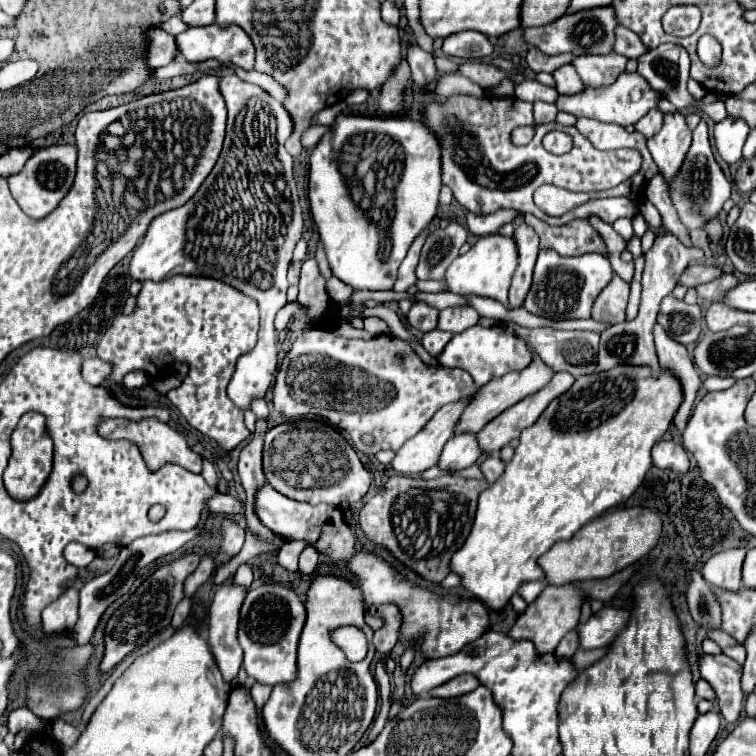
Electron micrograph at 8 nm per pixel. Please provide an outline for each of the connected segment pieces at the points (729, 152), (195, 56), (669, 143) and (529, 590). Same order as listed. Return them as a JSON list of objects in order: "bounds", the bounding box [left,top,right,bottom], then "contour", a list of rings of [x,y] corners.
[{"bounds":[715,118,749,166],"contour":[[[725,118],[715,124],[715,146],[721,154],[721,158],[733,166],[741,162],[741,148],[745,144],[745,138],[749,134],[749,126],[743,120]]]},{"bounds":[177,26,255,70],"contour":[[[193,26],[177,36],[177,46],[181,56],[189,62],[201,62],[207,58],[217,58],[221,62],[233,62],[243,70],[253,70],[255,66],[255,46],[241,26]]]},{"bounds":[647,112,691,182],"contour":[[[681,112],[665,114],[663,128],[647,140],[647,146],[663,178],[673,182],[683,166],[687,148],[691,148],[691,130],[685,124],[685,116]]]},{"bounds":[519,582,545,604],"contour":[[[527,582],[527,584],[523,584],[521,588],[519,588],[519,596],[529,604],[529,602],[533,602],[537,596],[539,596],[539,592],[545,588],[545,584],[543,582]]]}]

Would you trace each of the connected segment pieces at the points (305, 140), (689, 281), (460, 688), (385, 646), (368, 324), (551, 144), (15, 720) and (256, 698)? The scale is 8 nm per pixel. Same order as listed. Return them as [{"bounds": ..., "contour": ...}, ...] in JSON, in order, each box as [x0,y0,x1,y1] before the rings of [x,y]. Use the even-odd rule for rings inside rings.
[{"bounds":[301,125,330,150],"contour":[[[323,125],[311,126],[311,128],[307,129],[301,137],[303,147],[306,150],[312,150],[322,136],[326,134],[326,130],[329,132],[330,127],[326,128],[326,126]]]},{"bounds":[679,264,721,286],"contour":[[[689,264],[687,270],[683,270],[681,278],[679,278],[679,286],[697,286],[701,282],[711,282],[717,276],[721,276],[721,270],[713,268],[713,266],[703,266],[703,264]]]},{"bounds":[429,674,479,698],"contour":[[[463,674],[463,676],[457,676],[449,682],[445,682],[443,686],[439,688],[433,688],[429,692],[429,696],[439,696],[439,698],[455,698],[455,696],[461,696],[461,694],[467,694],[471,690],[475,690],[479,686],[477,678],[473,674]]]},{"bounds":[369,604,403,654],"contour":[[[383,604],[383,606],[369,606],[369,614],[385,616],[387,624],[381,630],[375,630],[375,648],[387,654],[399,640],[399,630],[403,624],[403,614],[399,614],[399,606]]]},{"bounds":[365,318,389,336],"contour":[[[367,318],[367,320],[365,320],[365,330],[367,330],[371,336],[389,332],[389,330],[387,330],[387,324],[385,324],[383,320],[379,320],[379,318]]]},{"bounds":[543,132,573,154],"contour":[[[549,132],[543,138],[543,146],[553,154],[563,154],[563,152],[569,152],[573,148],[573,138],[565,132]]]},{"bounds":[7,708,50,734],"contour":[[[18,708],[7,717],[7,727],[13,734],[17,734],[21,730],[47,729],[48,725],[50,723],[39,720],[29,708]]]},{"bounds":[251,684,271,710],"contour":[[[255,684],[255,686],[253,686],[251,696],[253,696],[253,702],[255,702],[255,708],[257,708],[257,710],[263,708],[263,704],[265,704],[267,698],[269,698],[269,694],[271,694],[271,686],[263,686],[263,684]]]}]

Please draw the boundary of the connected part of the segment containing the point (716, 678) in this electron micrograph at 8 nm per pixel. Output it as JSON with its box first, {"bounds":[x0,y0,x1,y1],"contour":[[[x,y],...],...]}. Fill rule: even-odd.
{"bounds":[697,654,743,722],"contour":[[[701,654],[697,668],[703,680],[711,684],[717,694],[717,704],[727,722],[735,722],[743,710],[743,692],[739,686],[741,666],[729,656]]]}

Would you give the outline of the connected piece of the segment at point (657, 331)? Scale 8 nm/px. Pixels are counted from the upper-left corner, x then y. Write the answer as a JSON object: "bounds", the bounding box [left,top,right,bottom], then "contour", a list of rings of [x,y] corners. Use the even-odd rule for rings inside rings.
{"bounds":[653,324,701,430],"contour":[[[655,324],[655,328],[653,328],[653,336],[655,336],[655,346],[659,348],[657,356],[659,356],[661,368],[665,372],[675,374],[677,380],[681,382],[681,388],[683,388],[683,402],[681,402],[681,406],[675,414],[675,426],[679,430],[683,430],[687,420],[689,420],[695,394],[701,386],[701,378],[699,378],[699,372],[693,366],[689,350],[683,344],[673,342],[659,324]]]}

